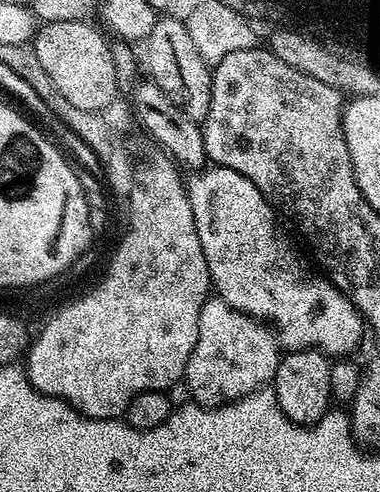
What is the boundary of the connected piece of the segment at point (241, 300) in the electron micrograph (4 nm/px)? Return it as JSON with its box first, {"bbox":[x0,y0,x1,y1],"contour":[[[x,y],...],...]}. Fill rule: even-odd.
{"bbox":[188,164,364,355],"contour":[[[211,164],[189,178],[188,192],[192,203],[192,215],[196,219],[196,235],[200,235],[200,247],[204,247],[204,259],[208,263],[213,292],[221,301],[236,311],[269,323],[283,350],[320,349],[327,355],[350,355],[364,337],[364,322],[349,297],[343,295],[321,272],[313,273],[302,266],[302,261],[290,250],[290,245],[278,234],[274,222],[276,211],[264,199],[264,195],[252,183],[236,171],[223,165]]]}

